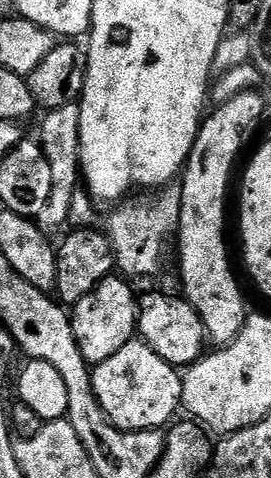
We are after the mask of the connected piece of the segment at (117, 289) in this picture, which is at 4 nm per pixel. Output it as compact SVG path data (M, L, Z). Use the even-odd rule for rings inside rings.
M112 275L105 278L97 288L89 291L85 299L81 299L73 307L71 326L81 355L87 364L94 367L105 363L109 355L117 355L125 343L136 340L139 324L139 302L122 276Z

